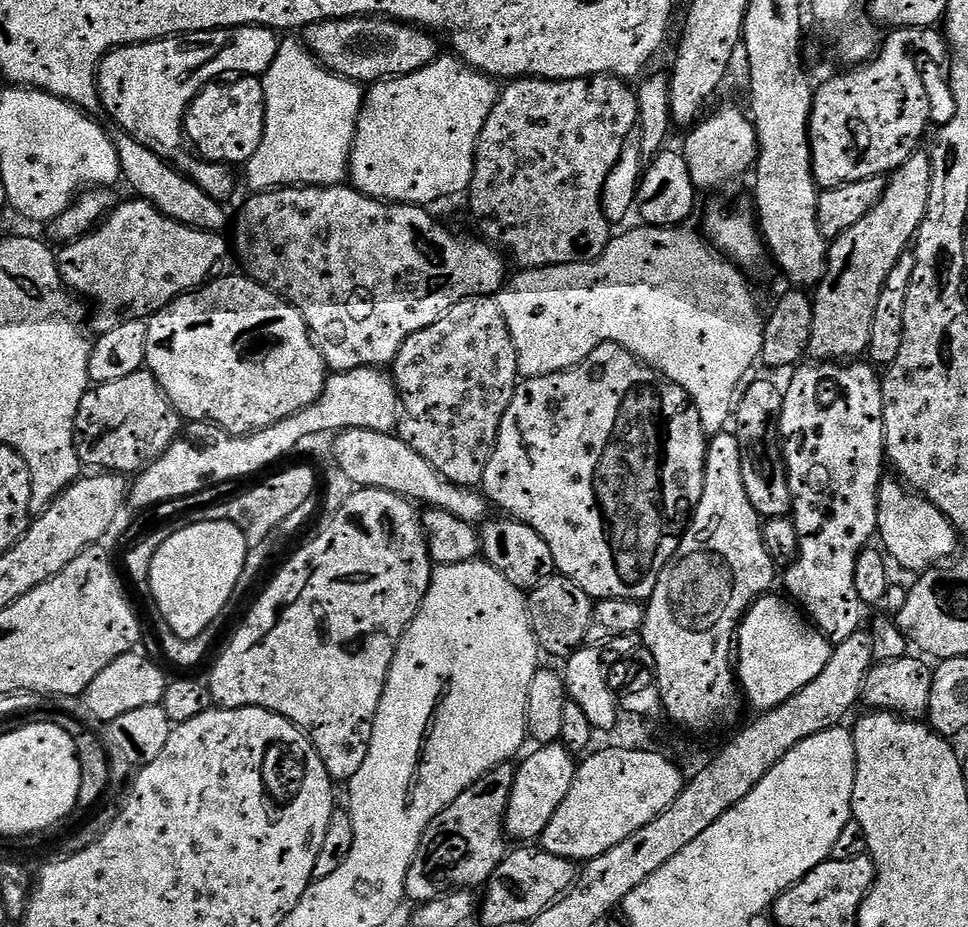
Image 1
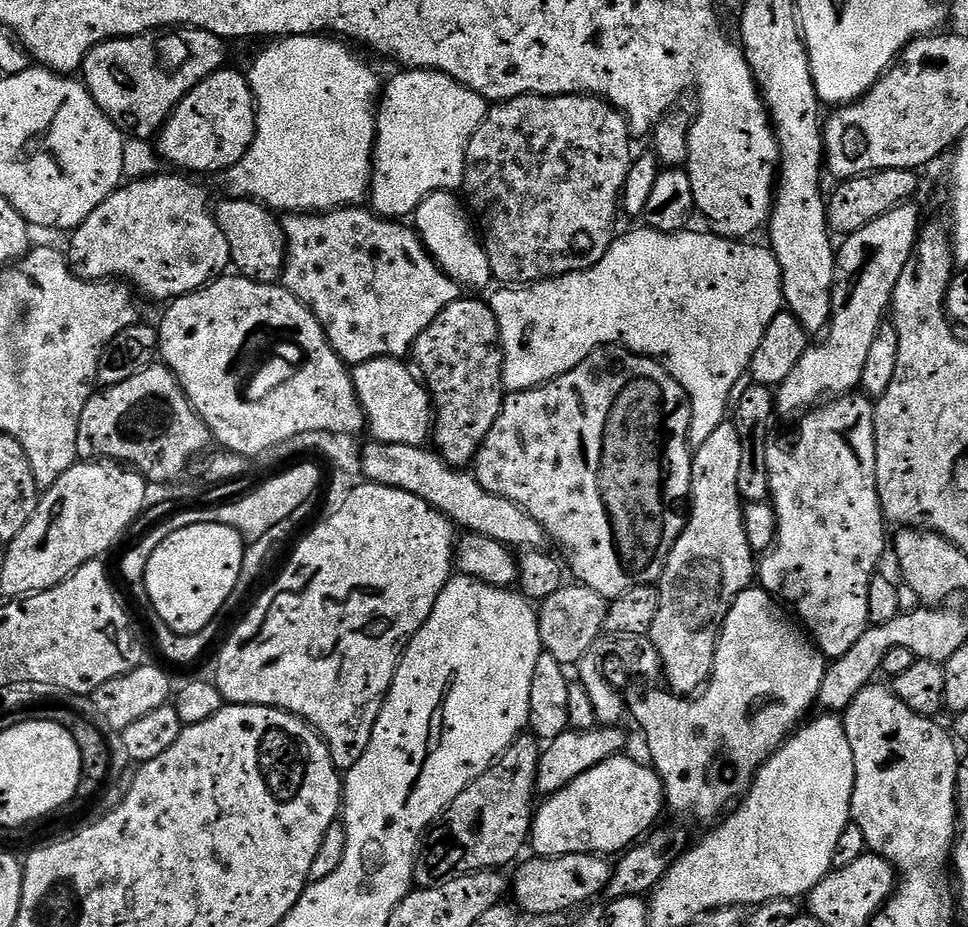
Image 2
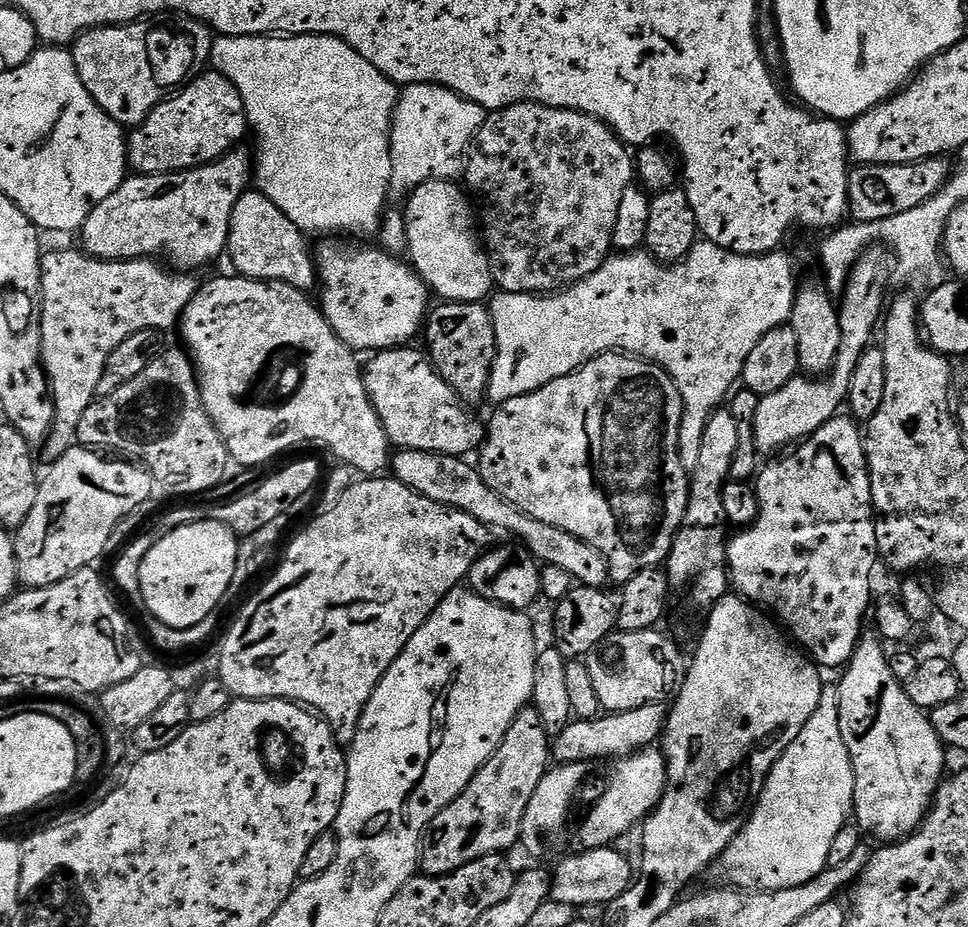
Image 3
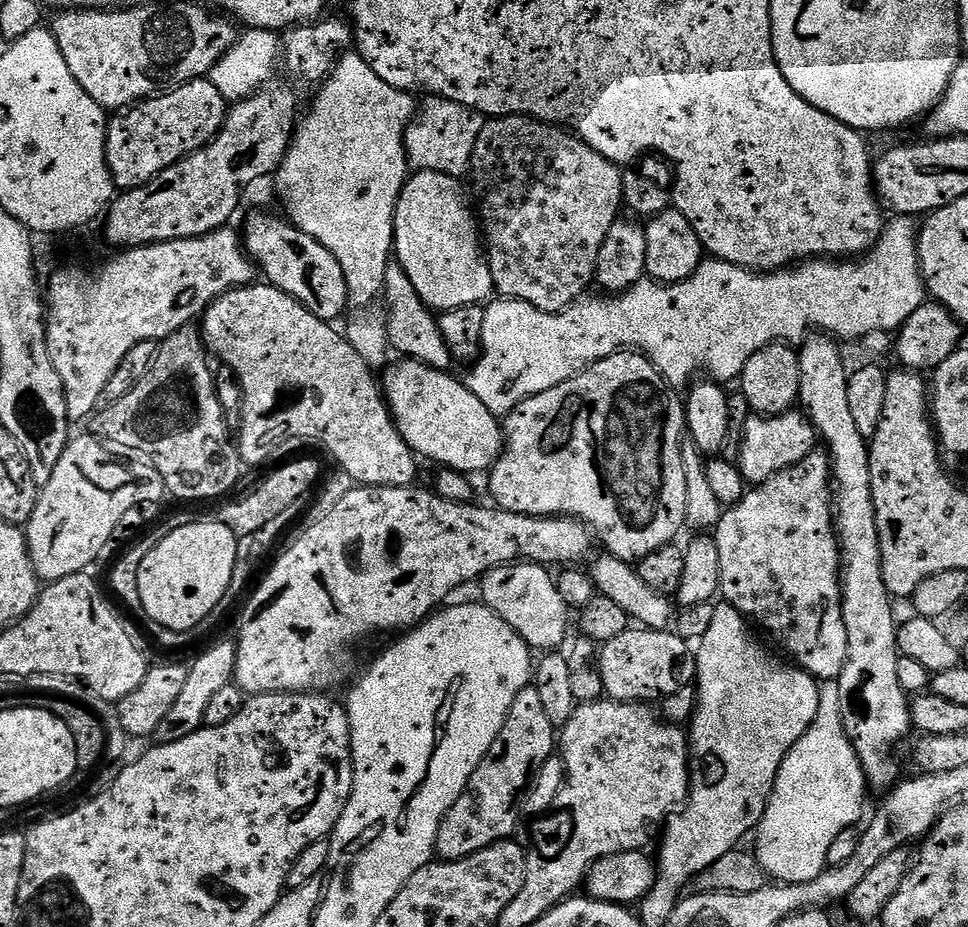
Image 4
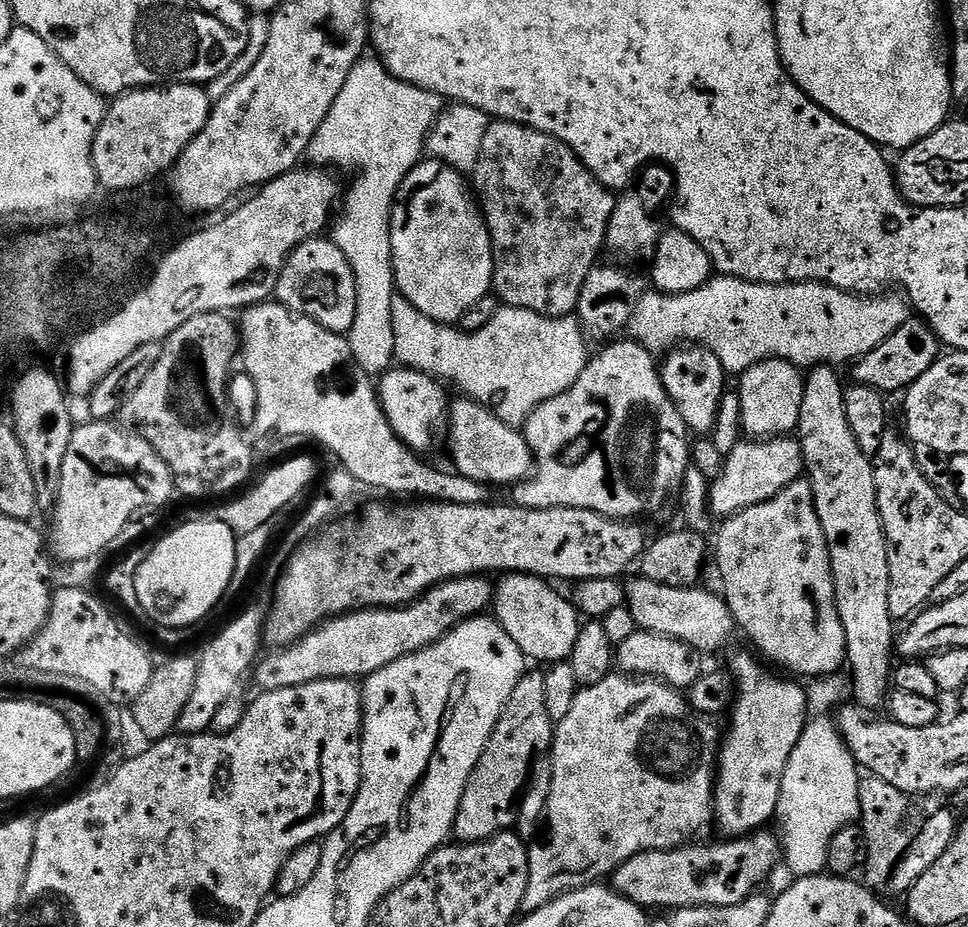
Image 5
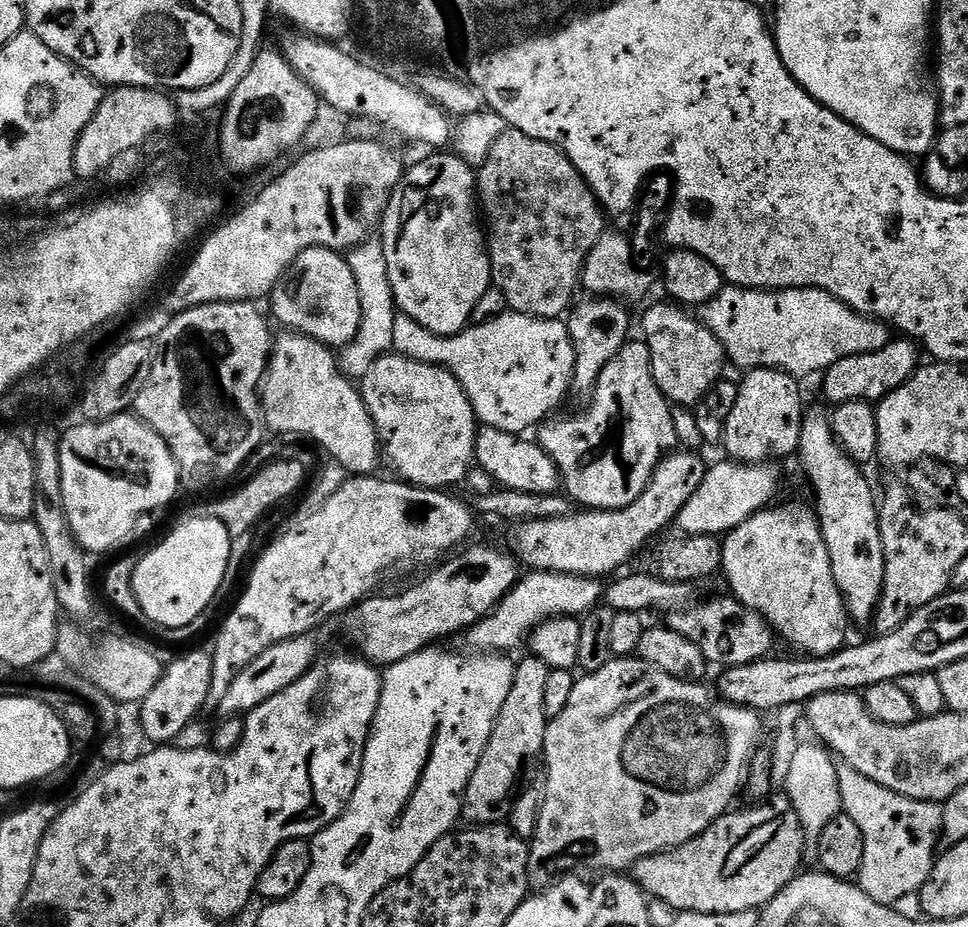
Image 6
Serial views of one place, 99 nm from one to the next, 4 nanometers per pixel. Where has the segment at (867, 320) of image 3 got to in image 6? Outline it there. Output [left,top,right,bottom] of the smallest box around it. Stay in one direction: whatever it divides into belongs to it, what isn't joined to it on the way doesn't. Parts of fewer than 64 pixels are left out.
[678,458,780,537]

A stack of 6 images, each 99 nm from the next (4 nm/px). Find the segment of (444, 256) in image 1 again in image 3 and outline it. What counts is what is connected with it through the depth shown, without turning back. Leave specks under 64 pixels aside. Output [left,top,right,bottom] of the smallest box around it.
[314,238,430,354]

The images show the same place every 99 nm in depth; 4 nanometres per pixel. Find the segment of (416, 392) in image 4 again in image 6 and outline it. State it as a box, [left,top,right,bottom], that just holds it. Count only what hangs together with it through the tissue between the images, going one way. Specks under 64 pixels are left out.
[475,427,562,495]

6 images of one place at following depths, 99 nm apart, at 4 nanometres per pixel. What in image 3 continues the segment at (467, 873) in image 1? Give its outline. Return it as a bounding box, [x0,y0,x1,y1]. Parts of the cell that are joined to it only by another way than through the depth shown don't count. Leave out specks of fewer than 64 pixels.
[419,706,550,876]

